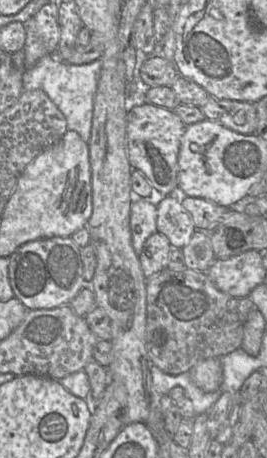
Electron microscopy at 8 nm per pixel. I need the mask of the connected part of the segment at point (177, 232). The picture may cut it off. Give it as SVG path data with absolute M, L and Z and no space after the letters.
M180 192L178 196L167 195L155 198L155 204L157 232L167 237L172 249L182 249L197 229L181 204Z

